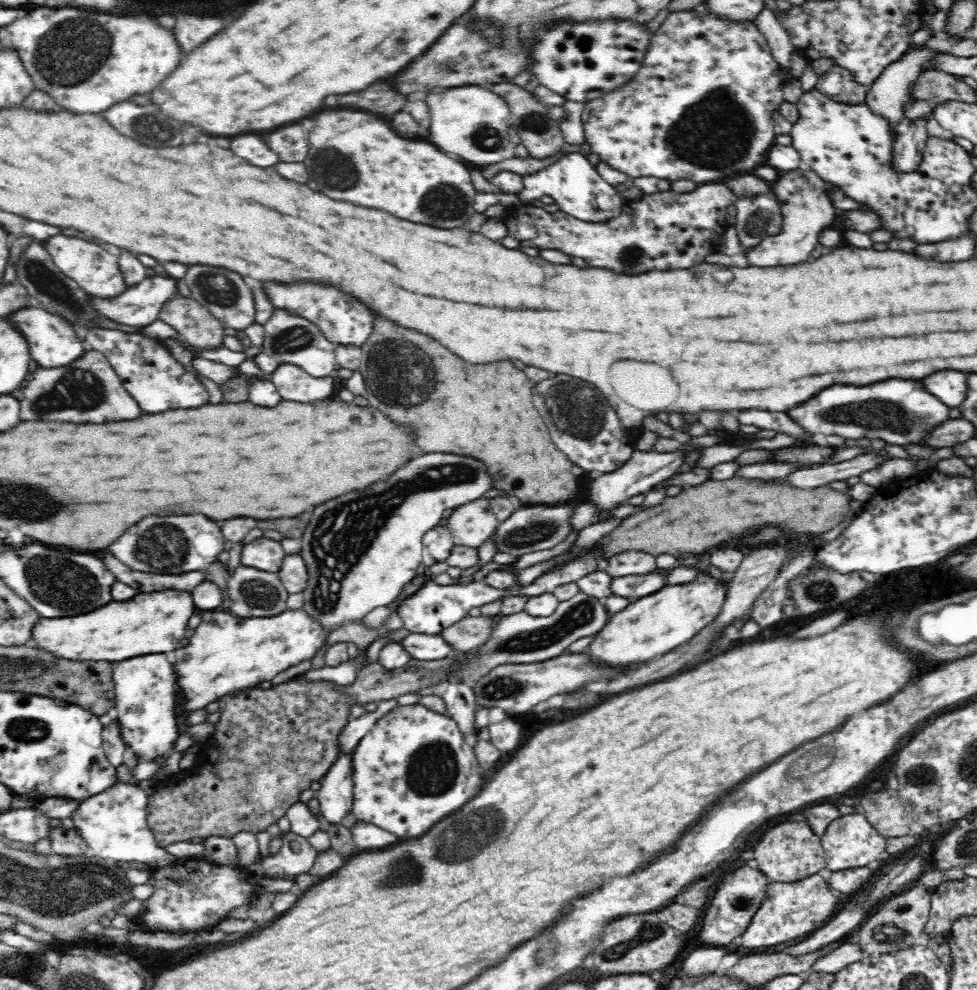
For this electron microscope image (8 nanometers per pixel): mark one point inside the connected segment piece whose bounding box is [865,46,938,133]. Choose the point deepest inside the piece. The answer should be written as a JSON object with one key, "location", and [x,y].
{"location":[889,93]}

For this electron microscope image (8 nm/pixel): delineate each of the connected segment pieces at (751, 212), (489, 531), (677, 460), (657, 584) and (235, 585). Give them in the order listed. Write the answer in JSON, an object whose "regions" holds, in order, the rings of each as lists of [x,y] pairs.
{"regions":[[[[738,195],[734,222],[744,250],[767,236],[782,232],[784,217],[781,202],[774,195]]],[[[484,497],[455,507],[447,519],[446,528],[451,533],[453,544],[470,548],[478,548],[494,536],[499,524]]],[[[635,449],[634,452],[630,454],[630,458],[628,458],[620,468],[612,472],[595,474],[591,477],[591,481],[587,486],[588,502],[594,504],[599,512],[608,514],[608,512],[612,512],[616,506],[627,502],[632,496],[637,494],[646,495],[657,482],[679,471],[682,464],[684,464],[684,452],[680,450],[662,453],[655,452],[654,450],[641,452]]],[[[656,567],[651,573],[624,575],[612,580],[614,595],[626,597],[630,602],[662,590],[668,584],[668,569]]],[[[240,564],[234,570],[234,573],[227,577],[227,580],[229,607],[226,611],[232,615],[246,617],[274,616],[287,608],[289,592],[285,589],[277,573]]]]}

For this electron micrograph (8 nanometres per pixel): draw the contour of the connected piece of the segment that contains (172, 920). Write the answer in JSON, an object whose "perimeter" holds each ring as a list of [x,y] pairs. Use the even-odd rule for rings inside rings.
{"perimeter":[[[203,858],[180,862],[174,869],[152,870],[147,884],[156,889],[147,902],[146,913],[136,916],[141,928],[148,931],[173,933],[192,932],[198,928],[216,926],[230,912],[242,905],[249,905],[255,894],[248,885],[253,875],[243,869],[218,867]]]}

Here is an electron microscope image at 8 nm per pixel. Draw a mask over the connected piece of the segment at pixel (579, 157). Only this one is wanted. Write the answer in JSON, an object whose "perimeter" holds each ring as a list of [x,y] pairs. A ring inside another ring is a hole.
{"perimeter":[[[578,152],[563,154],[548,167],[535,174],[523,176],[522,184],[524,188],[520,190],[520,194],[514,195],[517,201],[528,202],[550,196],[550,201],[557,203],[565,213],[585,221],[605,221],[610,217],[618,216],[626,204],[620,197],[621,192],[598,173],[586,156]]]}

